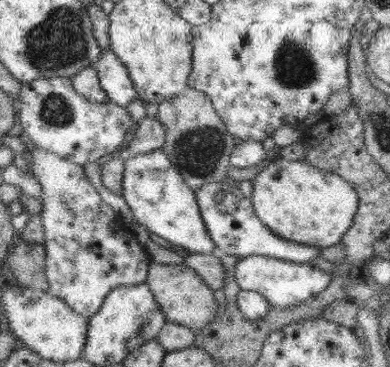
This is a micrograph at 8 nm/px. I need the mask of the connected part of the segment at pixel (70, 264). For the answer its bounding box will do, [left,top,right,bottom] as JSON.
[19,144,149,319]

